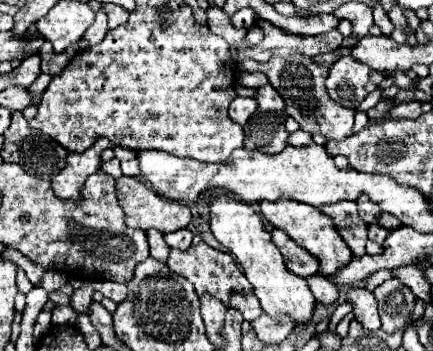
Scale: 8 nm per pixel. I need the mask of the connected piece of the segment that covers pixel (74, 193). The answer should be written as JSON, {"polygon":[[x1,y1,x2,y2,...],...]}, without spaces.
{"polygon":[[96,139,92,147,88,147,84,153,68,153,66,167,54,175,52,189,56,197,70,199,70,201,82,201,82,187,88,179,88,175,96,173,102,165,102,151,110,147,108,139]]}

